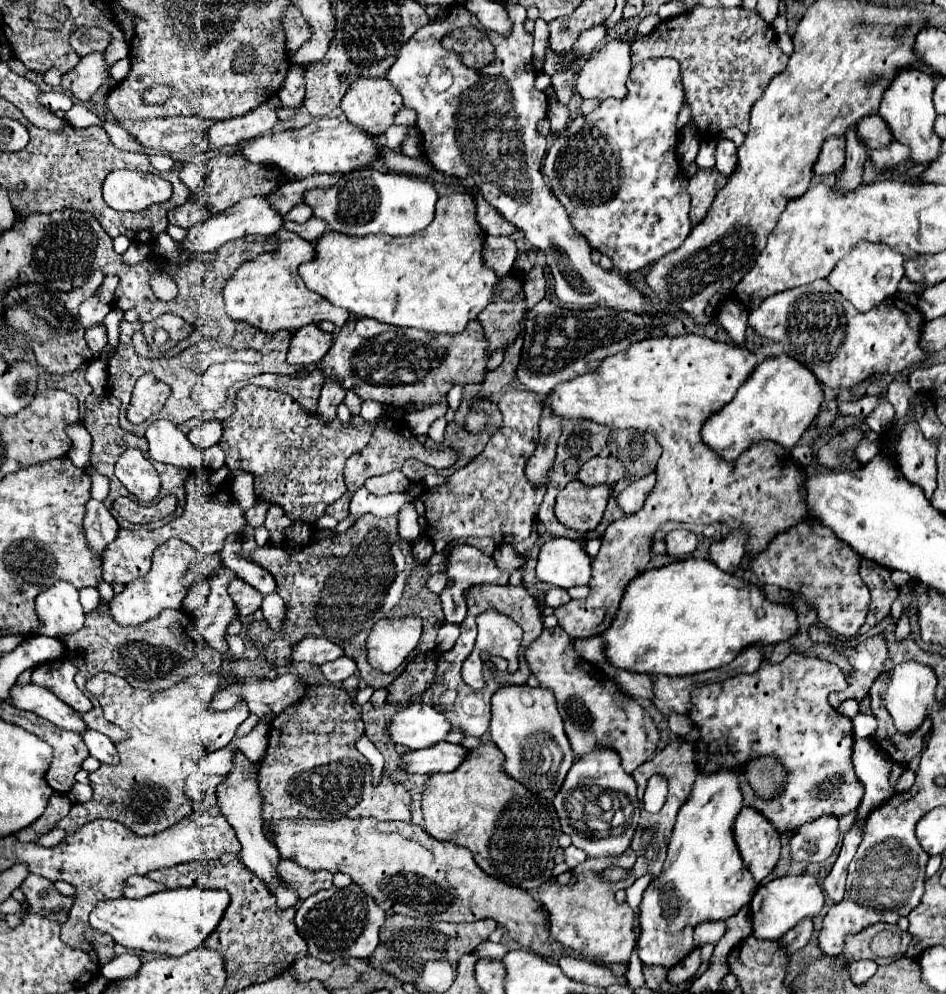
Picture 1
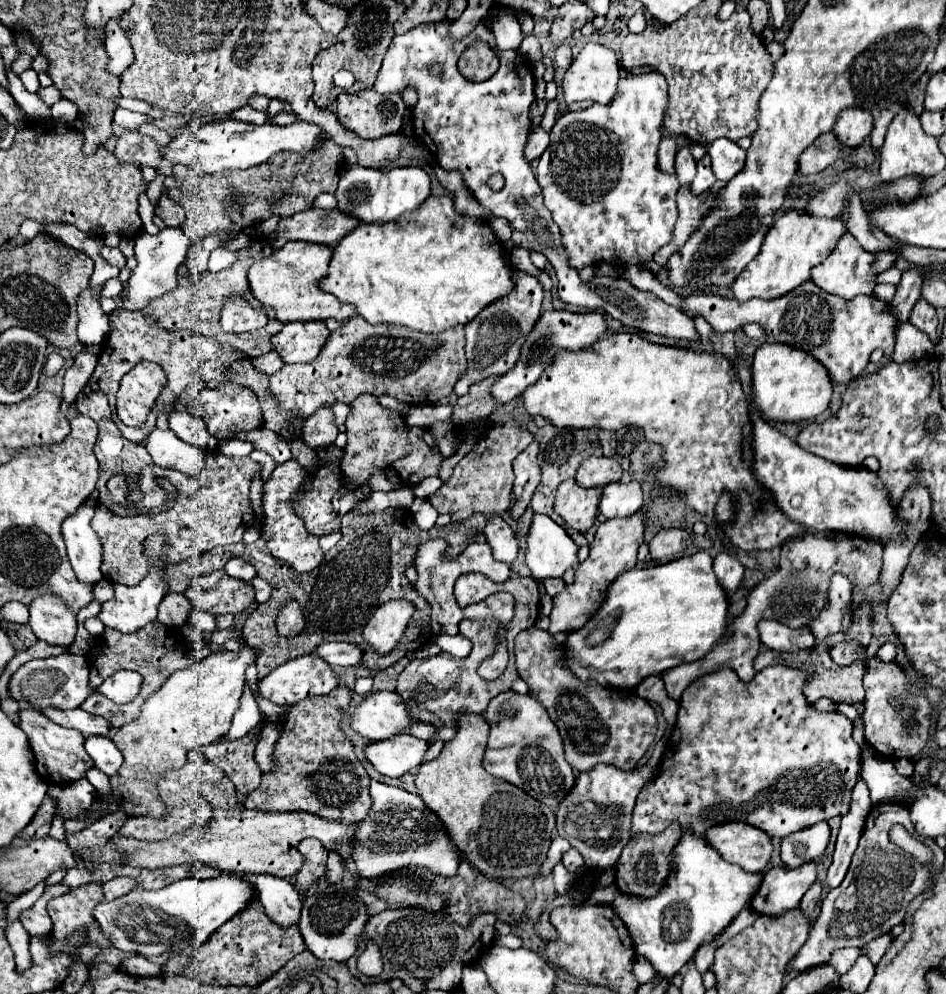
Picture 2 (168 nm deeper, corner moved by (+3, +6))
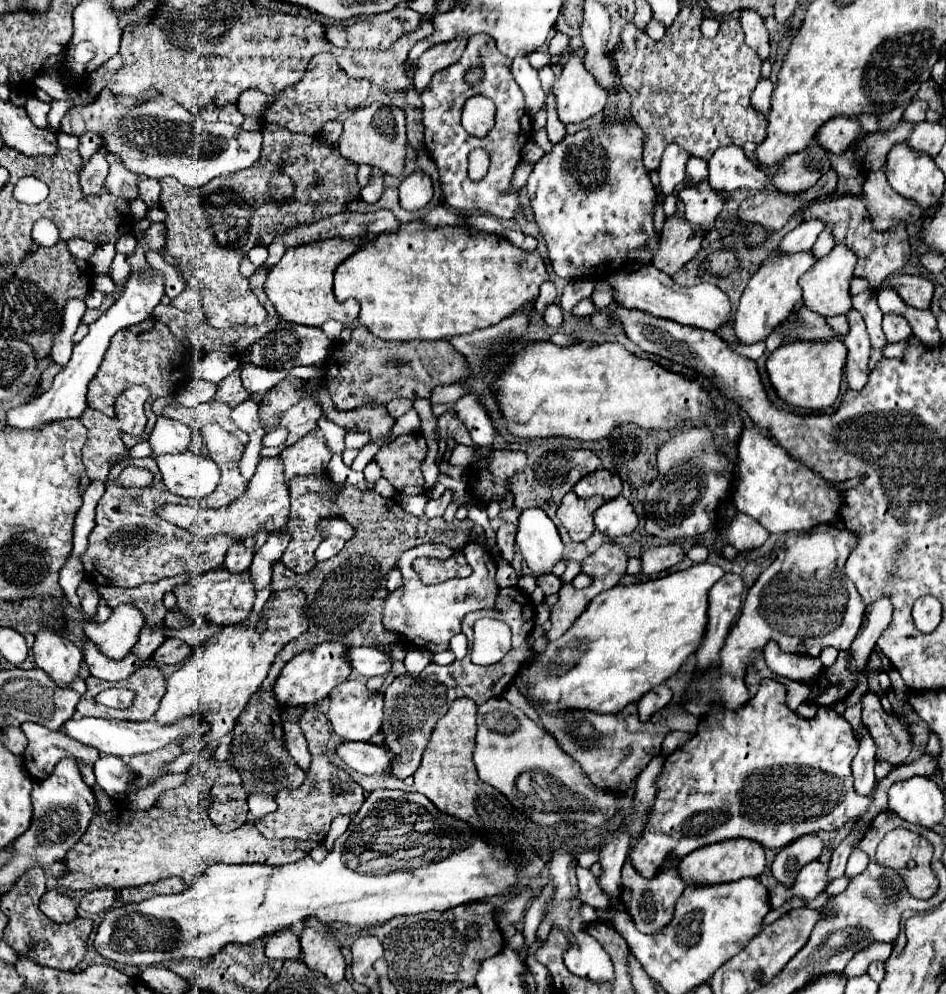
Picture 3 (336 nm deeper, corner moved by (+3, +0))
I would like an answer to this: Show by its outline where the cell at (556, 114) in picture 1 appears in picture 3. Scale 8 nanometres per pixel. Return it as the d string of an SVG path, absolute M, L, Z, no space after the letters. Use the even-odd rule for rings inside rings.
M520 161L520 165L516 167L516 173L514 173L514 177L512 177L512 185L514 187L524 187L526 185L526 181L528 181L528 177L530 177L530 171L534 169L534 163L530 163L530 161Z

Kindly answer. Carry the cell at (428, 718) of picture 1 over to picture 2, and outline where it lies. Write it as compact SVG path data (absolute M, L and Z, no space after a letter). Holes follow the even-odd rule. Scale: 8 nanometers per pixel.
M394 691L368 693L350 713L350 727L372 741L394 737L414 723Z

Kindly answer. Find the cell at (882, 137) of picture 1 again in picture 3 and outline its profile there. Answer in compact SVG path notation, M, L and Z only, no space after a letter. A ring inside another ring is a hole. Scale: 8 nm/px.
M834 117L826 121L816 135L816 141L820 145L826 145L826 149L834 155L842 155L848 151L848 147L860 137L862 125L858 117Z

